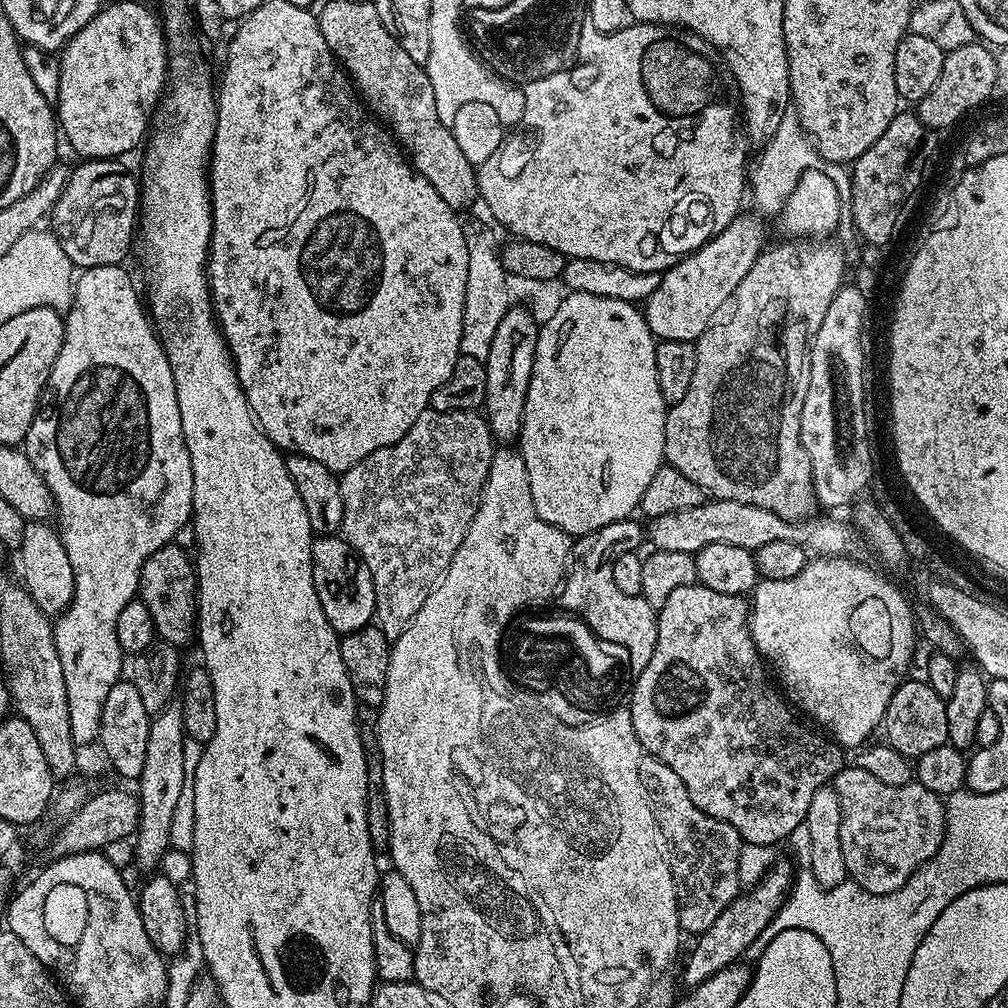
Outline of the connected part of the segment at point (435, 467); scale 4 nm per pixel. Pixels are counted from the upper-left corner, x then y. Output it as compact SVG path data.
M429 407L427 412L418 414L418 422L414 422L414 426L410 426L410 430L406 430L406 434L402 438L398 438L398 442L394 442L390 446L382 446L382 450L374 450L374 454L362 458L362 462L350 466L350 470L346 470L340 476L340 489L344 499L342 535L347 540L348 545L363 558L364 565L370 570L374 582L374 598L376 599L374 620L386 634L388 641L395 642L408 629L410 622L418 614L418 610L422 610L422 602L426 602L426 598L432 593L432 589L440 583L440 579L443 578L444 571L450 566L454 554L458 554L458 546L462 546L462 538L466 538L466 530L470 530L470 522L480 505L480 495L488 477L493 451L492 431L487 419L479 411L439 412Z

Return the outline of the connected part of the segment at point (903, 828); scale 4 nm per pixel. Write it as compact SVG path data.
M845 766L840 769L840 773L834 777L834 787L838 798L840 799L840 813L842 814L842 830L840 837L842 838L842 858L846 858L846 870L849 877L858 886L862 886L862 890L866 890L870 894L890 894L894 890L898 890L916 873L917 868L921 868L930 857L936 852L938 846L944 837L944 800L935 796L930 790L926 790L926 786L915 782L907 784L887 784L886 782L878 782L878 778L874 778L874 774L870 774L866 770L855 766Z

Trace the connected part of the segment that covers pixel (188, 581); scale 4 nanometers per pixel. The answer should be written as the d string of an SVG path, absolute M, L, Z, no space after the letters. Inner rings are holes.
M173 542L162 546L142 566L140 575L140 591L138 599L150 610L150 618L154 618L154 630L157 637L165 644L175 644L185 646L184 644L193 643L194 637L198 632L198 601L196 599L196 565L193 557L184 548L179 548L179 543Z

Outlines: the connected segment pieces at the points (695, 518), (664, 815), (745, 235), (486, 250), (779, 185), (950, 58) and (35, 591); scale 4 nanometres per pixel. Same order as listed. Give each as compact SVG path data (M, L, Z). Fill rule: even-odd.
M709 499L698 506L690 506L690 510L674 510L670 514L655 517L647 525L646 536L655 550L682 550L695 553L706 546L714 546L714 542L726 542L726 546L742 546L753 550L761 548L766 542L789 540L804 545L809 553L817 557L846 556L851 557L862 548L862 540L851 523L843 524L835 520L835 515L817 515L810 520L783 520L778 514L770 514L770 510L762 510L762 506L750 506L746 502L730 502L729 500Z
M641 755L640 761L638 762L638 774L642 778L642 786L646 786L649 796L652 797L654 818L658 822L658 830L668 847L672 877L676 883L676 905L680 907L678 910L678 918L680 919L681 933L688 934L688 932L692 932L691 934L699 934L706 931L718 919L718 914L722 914L722 910L726 910L726 906L730 906L730 902L734 902L742 891L738 882L738 854L740 853L740 845L742 843L740 835L738 834L738 830L734 830L734 826L730 826L726 822L722 822L718 818L706 814L702 810L698 810L698 806L694 806L694 798L690 798L690 794L686 790L686 785L682 783L682 778L678 778L678 774L674 774L674 770L670 770L670 766L666 766L666 762L662 762L657 756Z
M741 214L714 238L710 238L698 250L684 256L663 273L658 288L643 301L642 311L657 341L695 340L708 329L718 306L742 282L746 270L764 251L764 228L755 215Z
M467 217L461 221L469 269L466 270L466 306L462 310L460 350L463 355L479 360L485 360L490 354L490 342L494 342L494 333L502 322L502 314L506 314L510 306L508 300L510 275L501 260L500 243L498 244L494 232L495 227L489 221L486 222Z
M794 114L782 118L774 134L763 141L761 148L764 149L761 150L760 157L757 160L755 157L750 168L750 200L752 196L752 204L761 217L776 218L790 198L794 186L798 184L798 178L802 178L806 170L817 167L821 163L821 158Z
M980 42L958 46L958 50L945 55L942 74L938 74L938 82L934 82L930 94L918 101L918 115L930 130L948 128L958 123L971 108L978 107L995 88L996 58L993 49Z
M43 520L27 521L22 530L22 546L18 549L18 556L19 579L44 615L56 618L67 612L74 598L74 566L70 566L70 554L66 554L59 531Z

